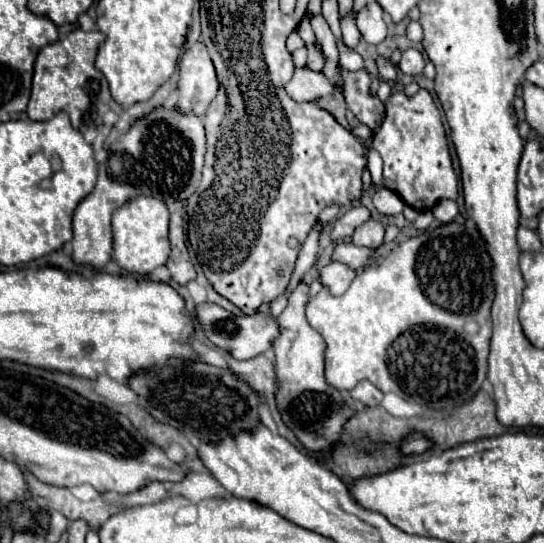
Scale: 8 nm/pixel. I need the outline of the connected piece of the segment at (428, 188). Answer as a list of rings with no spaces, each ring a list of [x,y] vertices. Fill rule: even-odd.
[[[419,89],[413,97],[407,97],[403,91],[395,91],[385,103],[385,119],[375,135],[375,149],[385,161],[383,183],[395,181],[395,163],[399,159],[399,197],[403,203],[411,205],[417,211],[433,209],[441,199],[457,199],[459,183],[451,165],[447,135],[441,123],[439,109],[435,107],[433,97]]]

